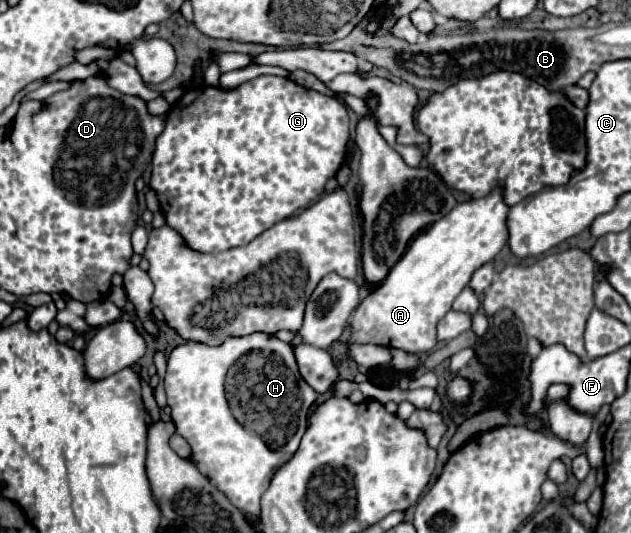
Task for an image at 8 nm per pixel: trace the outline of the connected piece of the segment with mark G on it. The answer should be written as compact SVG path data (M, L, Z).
M261 75L257 79L251 79L243 85L239 85L237 89L229 89L229 91L215 89L215 87L201 87L201 95L199 95L199 89L189 89L171 107L171 111L167 115L165 131L155 141L151 187L159 195L159 203L161 203L165 217L167 217L167 225L171 225L175 231L179 231L191 249L201 251L201 253L219 253L219 251L227 251L227 249L251 243L257 235L261 235L263 231L267 231L275 223L291 217L295 211L299 211L299 209L307 207L311 201L319 199L325 193L325 183L337 175L341 163L345 161L349 141L351 141L351 133L349 133L349 115L347 115L345 105L335 97L321 95L311 89L305 91L297 83L289 81L287 77Z

